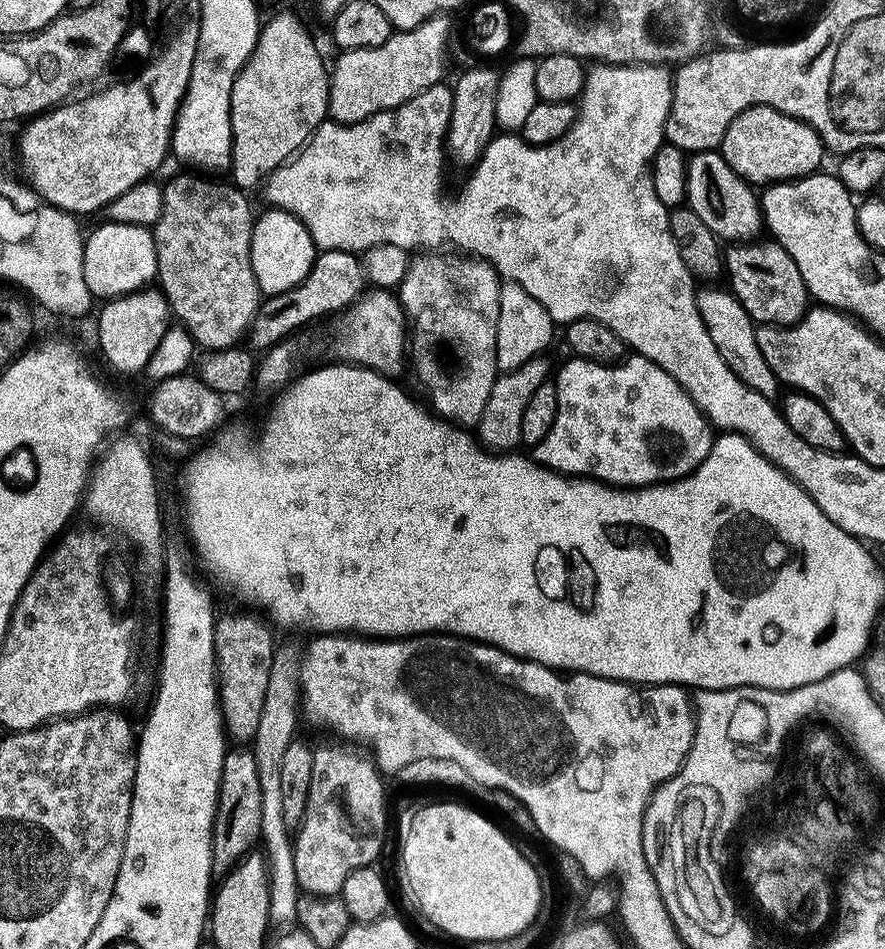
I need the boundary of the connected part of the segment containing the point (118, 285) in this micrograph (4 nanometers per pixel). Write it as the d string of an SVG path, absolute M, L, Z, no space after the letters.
M104 222L96 233L87 237L84 245L84 273L86 286L90 286L93 297L101 301L118 300L149 287L157 279L158 258L156 237L149 229Z

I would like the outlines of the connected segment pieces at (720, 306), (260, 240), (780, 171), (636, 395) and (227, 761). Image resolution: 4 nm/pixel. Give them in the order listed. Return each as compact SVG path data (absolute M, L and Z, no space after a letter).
M716 286L701 287L697 291L696 301L702 314L702 322L706 322L706 330L710 330L710 338L714 346L718 346L718 354L722 354L722 362L726 362L726 366L730 366L736 377L746 386L750 386L750 390L762 394L767 400L775 401L776 395L782 391L782 385L778 374L770 370L766 354L762 354L758 346L757 324L752 321L750 314L746 314L742 302L738 302L738 298L733 296L731 291L723 287L712 287Z
M268 210L264 217L261 215L257 219L252 235L252 265L260 291L265 297L286 294L286 290L294 290L294 286L306 282L317 255L318 249L308 227L296 216Z
M745 108L744 113L735 116L728 125L728 133L724 135L722 154L726 162L737 174L753 186L771 186L787 184L789 180L803 180L805 176L814 176L821 171L826 157L826 149L822 138L808 124L783 116L773 108Z
M635 354L629 355L623 362L615 363L596 363L577 358L570 360L569 364L562 365L560 373L557 376L555 373L554 376L554 383L558 390L558 418L554 418L554 430L550 430L550 434L546 434L541 444L535 445L534 448L536 452L534 459L541 468L549 468L552 472L558 472L569 478L591 478L613 488L635 490L637 488L655 488L657 484L672 484L675 480L685 480L686 477L700 469L702 462L706 462L706 458L712 453L714 429L690 398L690 394L686 394L686 390L682 390L682 386L674 382L674 378L670 378L670 374L662 370L662 366L650 362L644 356Z
M236 746L224 758L222 782L216 821L212 831L212 871L223 878L261 843L262 787L255 754L244 746Z

